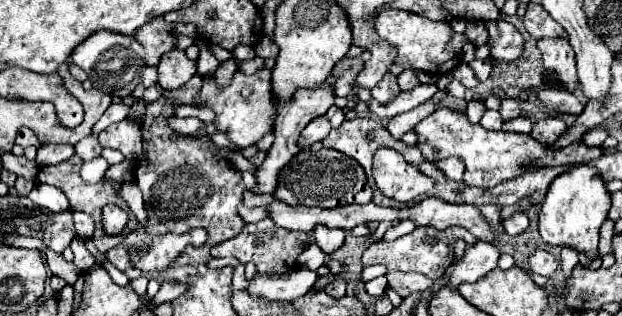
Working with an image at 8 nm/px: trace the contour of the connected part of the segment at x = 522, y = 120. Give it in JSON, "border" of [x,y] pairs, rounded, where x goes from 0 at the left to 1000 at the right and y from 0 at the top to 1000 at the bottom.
{"border":[[[836,367],[826,380],[809,386],[807,411],[817,415],[817,408],[838,408],[838,415],[855,411],[855,389],[850,373]]]}

